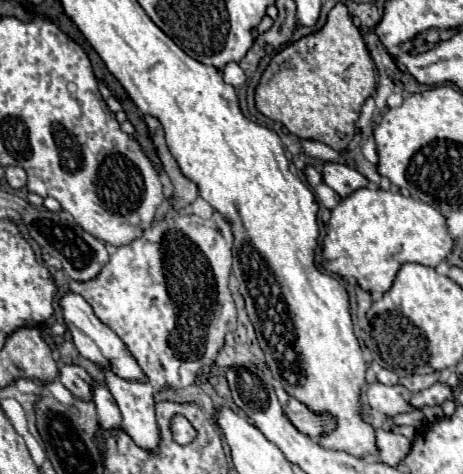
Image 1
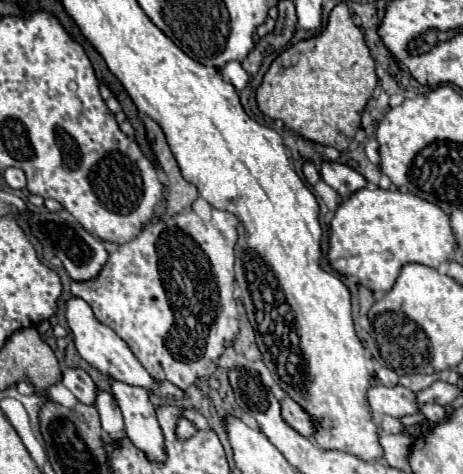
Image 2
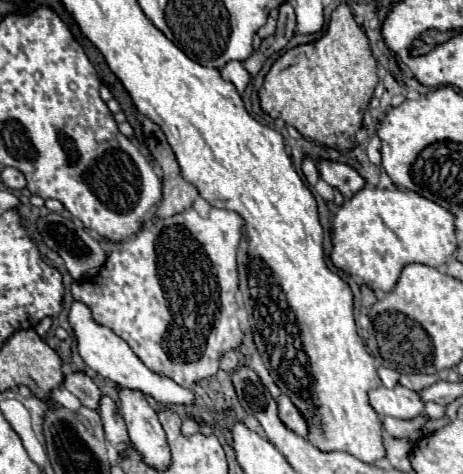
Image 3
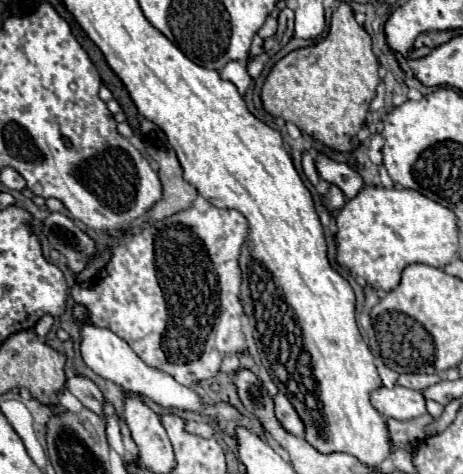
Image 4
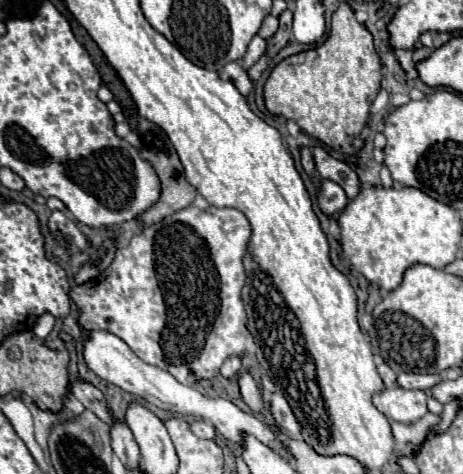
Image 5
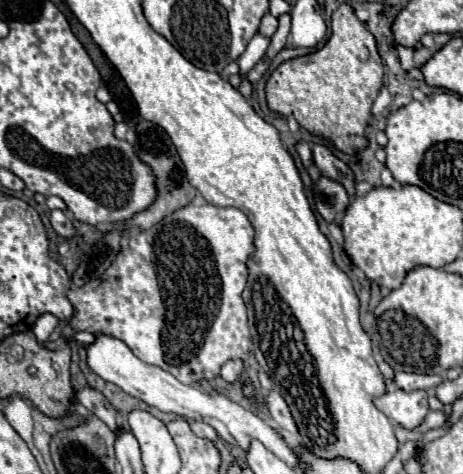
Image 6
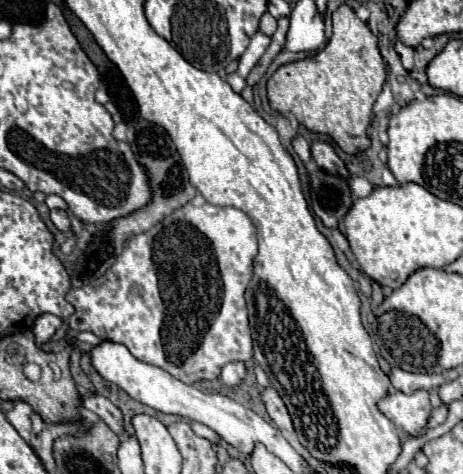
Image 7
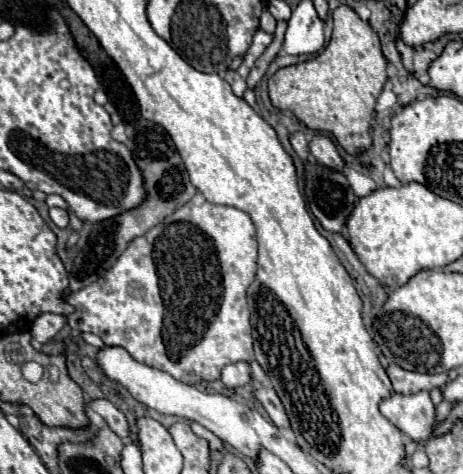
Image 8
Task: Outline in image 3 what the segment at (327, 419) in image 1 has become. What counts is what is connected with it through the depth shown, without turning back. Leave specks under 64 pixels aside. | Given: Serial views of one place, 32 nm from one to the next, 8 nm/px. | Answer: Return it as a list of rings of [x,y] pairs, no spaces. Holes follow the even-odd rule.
[[[288,396],[278,398],[278,412],[280,412],[280,420],[290,430],[294,430],[302,438],[308,436],[308,420],[304,420],[304,414],[296,408],[296,404],[292,404],[292,400],[288,400]]]

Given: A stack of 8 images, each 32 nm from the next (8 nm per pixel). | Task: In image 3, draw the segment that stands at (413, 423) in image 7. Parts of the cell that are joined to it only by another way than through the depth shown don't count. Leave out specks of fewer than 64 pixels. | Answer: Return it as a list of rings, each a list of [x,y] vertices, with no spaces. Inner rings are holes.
[[[400,384],[394,388],[378,386],[368,392],[368,398],[370,398],[372,408],[380,416],[394,416],[400,420],[408,420],[424,412],[424,404],[420,402],[418,394]]]

